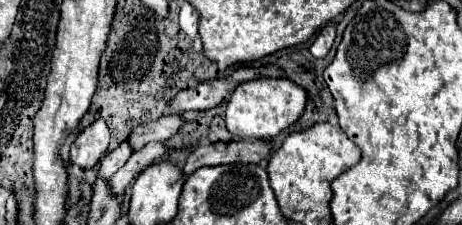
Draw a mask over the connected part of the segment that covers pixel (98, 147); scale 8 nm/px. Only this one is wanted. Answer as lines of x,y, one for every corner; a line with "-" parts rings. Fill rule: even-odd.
103,119
85,127
71,145
71,163
81,169
91,169
107,151
109,129

